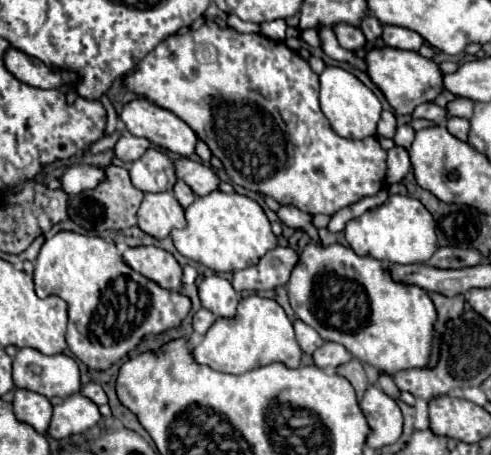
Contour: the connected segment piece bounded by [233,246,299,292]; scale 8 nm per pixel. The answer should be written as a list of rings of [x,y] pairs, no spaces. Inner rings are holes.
[[[277,246],[267,252],[259,264],[239,270],[233,276],[233,288],[241,290],[271,290],[289,280],[291,270],[297,264],[297,252],[289,246]]]

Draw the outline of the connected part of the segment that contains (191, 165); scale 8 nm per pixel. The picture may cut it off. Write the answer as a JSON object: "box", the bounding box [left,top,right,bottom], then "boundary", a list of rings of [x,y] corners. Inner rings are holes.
{"box":[175,158,219,196],"boundary":[[[189,158],[175,160],[175,172],[181,180],[185,180],[197,196],[207,196],[209,192],[219,190],[219,176],[205,164],[193,162]]]}

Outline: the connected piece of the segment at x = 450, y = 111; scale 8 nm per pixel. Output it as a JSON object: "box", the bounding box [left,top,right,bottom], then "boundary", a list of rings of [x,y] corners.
{"box":[447,98,473,118],"boundary":[[[455,98],[447,104],[447,118],[459,116],[459,118],[471,118],[473,114],[473,102],[467,98]]]}

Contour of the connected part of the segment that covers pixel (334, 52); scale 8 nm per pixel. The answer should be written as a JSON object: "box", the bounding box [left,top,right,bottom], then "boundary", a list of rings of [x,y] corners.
{"box":[317,26,365,72],"boundary":[[[319,26],[319,28],[317,28],[317,34],[319,34],[319,38],[321,38],[321,48],[323,48],[323,52],[325,52],[327,56],[331,56],[331,58],[335,58],[335,60],[345,60],[345,62],[349,62],[349,64],[353,64],[355,68],[359,68],[359,70],[365,72],[365,62],[363,62],[361,58],[357,58],[353,52],[341,48],[339,42],[337,42],[337,38],[335,38],[335,32],[333,32],[331,28]]]}

